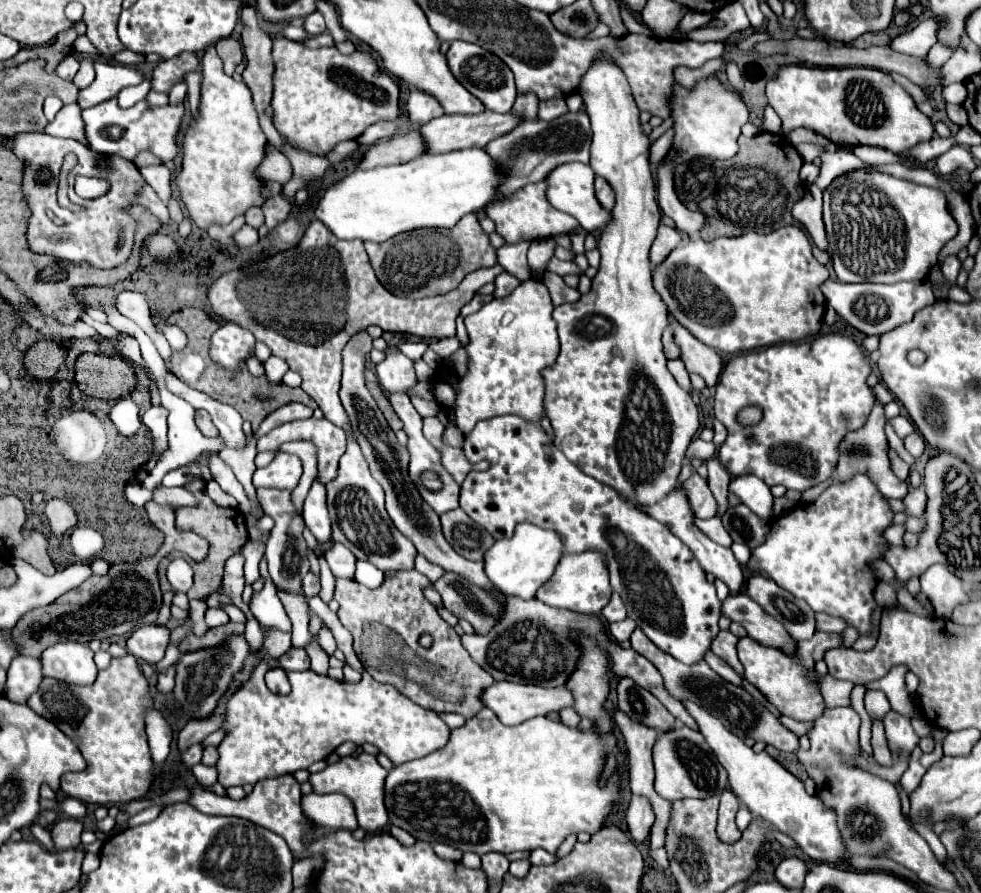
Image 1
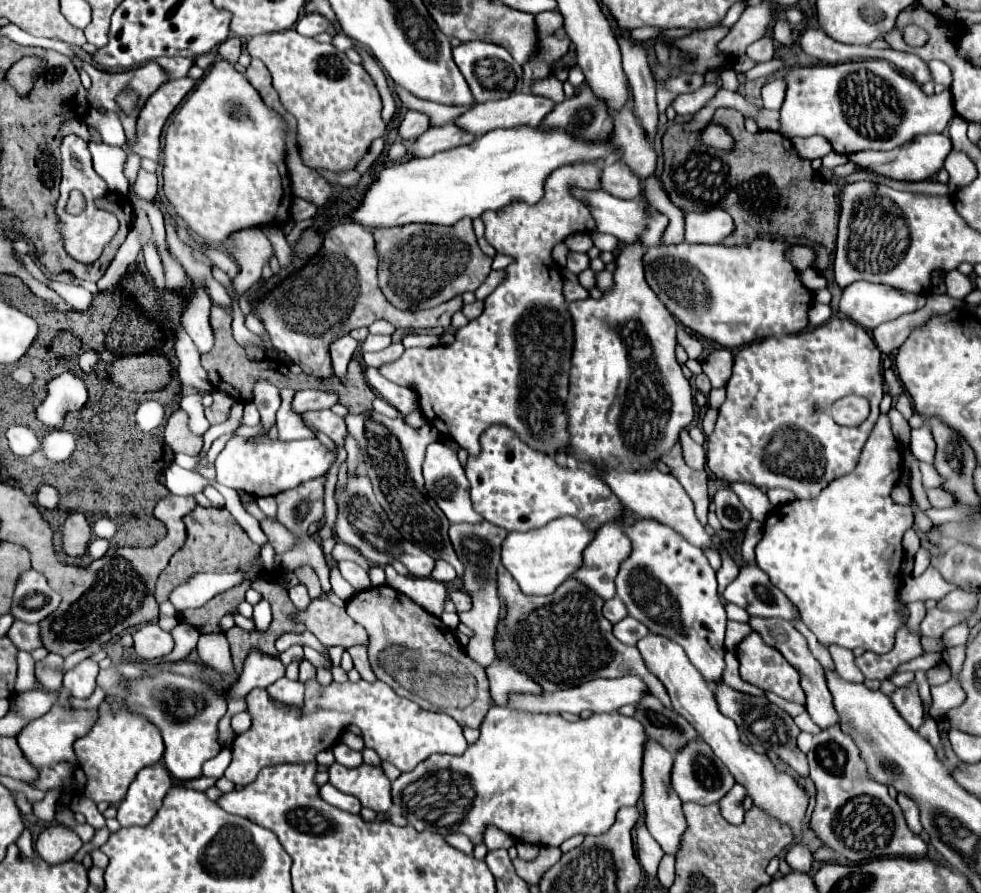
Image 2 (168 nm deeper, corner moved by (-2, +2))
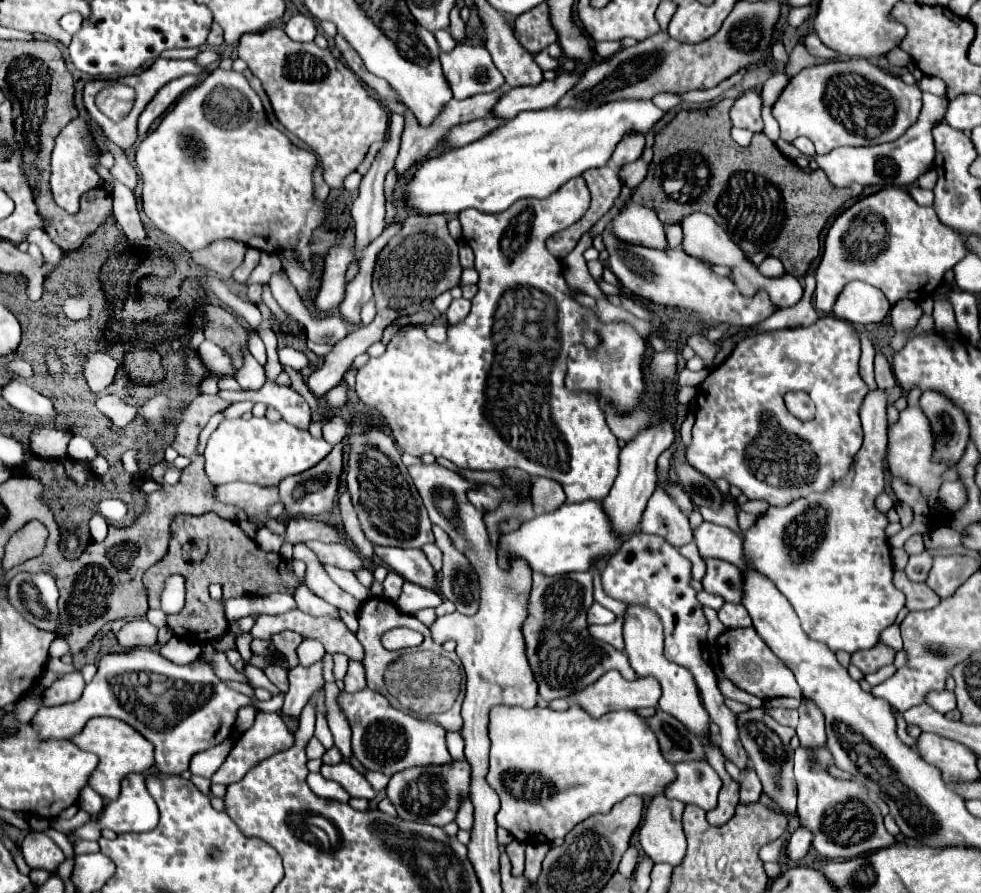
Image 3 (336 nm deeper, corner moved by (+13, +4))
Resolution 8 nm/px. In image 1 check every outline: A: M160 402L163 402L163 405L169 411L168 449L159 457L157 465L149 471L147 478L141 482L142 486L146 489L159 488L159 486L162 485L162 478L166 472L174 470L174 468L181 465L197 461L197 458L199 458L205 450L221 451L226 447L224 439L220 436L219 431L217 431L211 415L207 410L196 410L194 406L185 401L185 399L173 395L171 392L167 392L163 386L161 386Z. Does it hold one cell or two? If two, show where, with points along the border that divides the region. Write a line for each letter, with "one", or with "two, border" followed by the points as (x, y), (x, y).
A: two, border (196, 410), (193, 416), (196, 427), (208, 437), (218, 435)

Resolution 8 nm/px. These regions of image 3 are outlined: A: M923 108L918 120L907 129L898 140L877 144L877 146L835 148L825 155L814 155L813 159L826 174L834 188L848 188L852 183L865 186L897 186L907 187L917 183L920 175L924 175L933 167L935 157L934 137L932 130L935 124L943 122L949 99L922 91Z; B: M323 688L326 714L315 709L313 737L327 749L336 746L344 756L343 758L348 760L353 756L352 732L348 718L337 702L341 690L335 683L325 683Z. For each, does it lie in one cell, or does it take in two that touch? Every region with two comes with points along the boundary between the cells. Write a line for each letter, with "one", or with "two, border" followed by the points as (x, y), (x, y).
A: one
B: two, border (325, 715), (325, 720), (335, 745)

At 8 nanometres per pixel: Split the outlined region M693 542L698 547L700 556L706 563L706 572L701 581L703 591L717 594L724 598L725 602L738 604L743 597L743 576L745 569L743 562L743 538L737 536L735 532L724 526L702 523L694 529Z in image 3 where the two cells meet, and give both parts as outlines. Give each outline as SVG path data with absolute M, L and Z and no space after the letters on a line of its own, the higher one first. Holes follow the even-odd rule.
M702 523L694 529L693 542L698 547L701 557L721 558L731 562L741 571L745 569L743 562L743 538L724 526Z
M703 557L706 572L701 581L703 591L717 594L725 602L738 604L743 597L742 571L721 558Z

